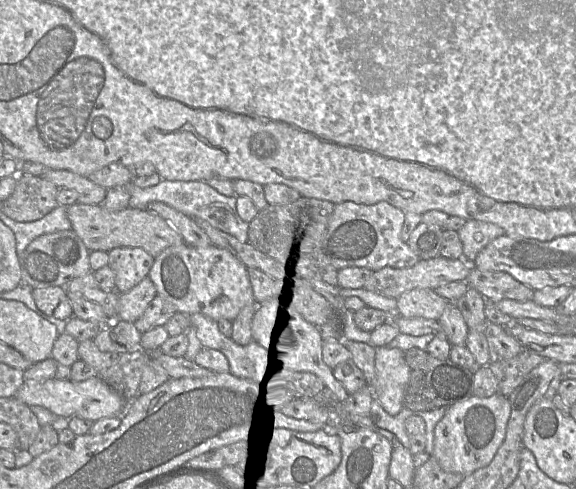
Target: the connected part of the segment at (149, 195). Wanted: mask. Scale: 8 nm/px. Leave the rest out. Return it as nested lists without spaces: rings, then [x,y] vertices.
[[[162,179],[157,185],[139,188],[132,184],[124,186],[129,194],[129,207],[145,209],[151,202],[163,202],[194,220],[204,220],[212,227],[228,233],[240,242],[248,242],[248,226],[237,213],[236,196],[226,196],[204,181],[170,181]]]

